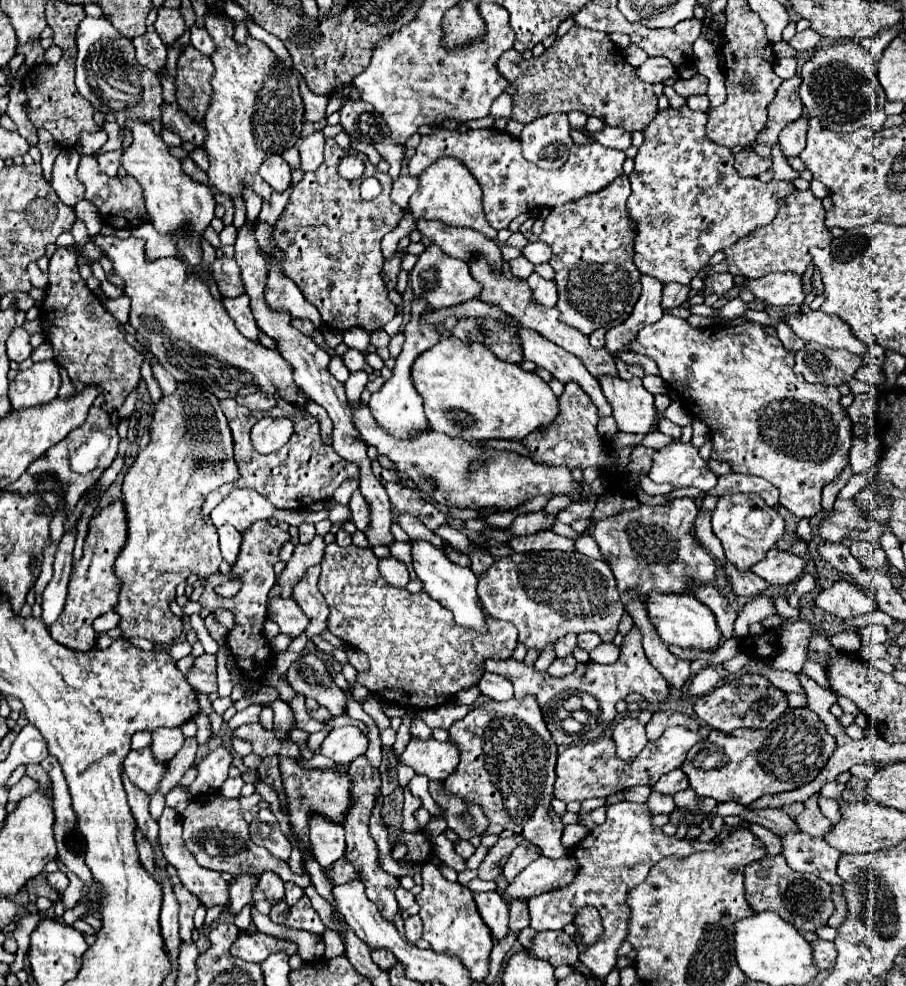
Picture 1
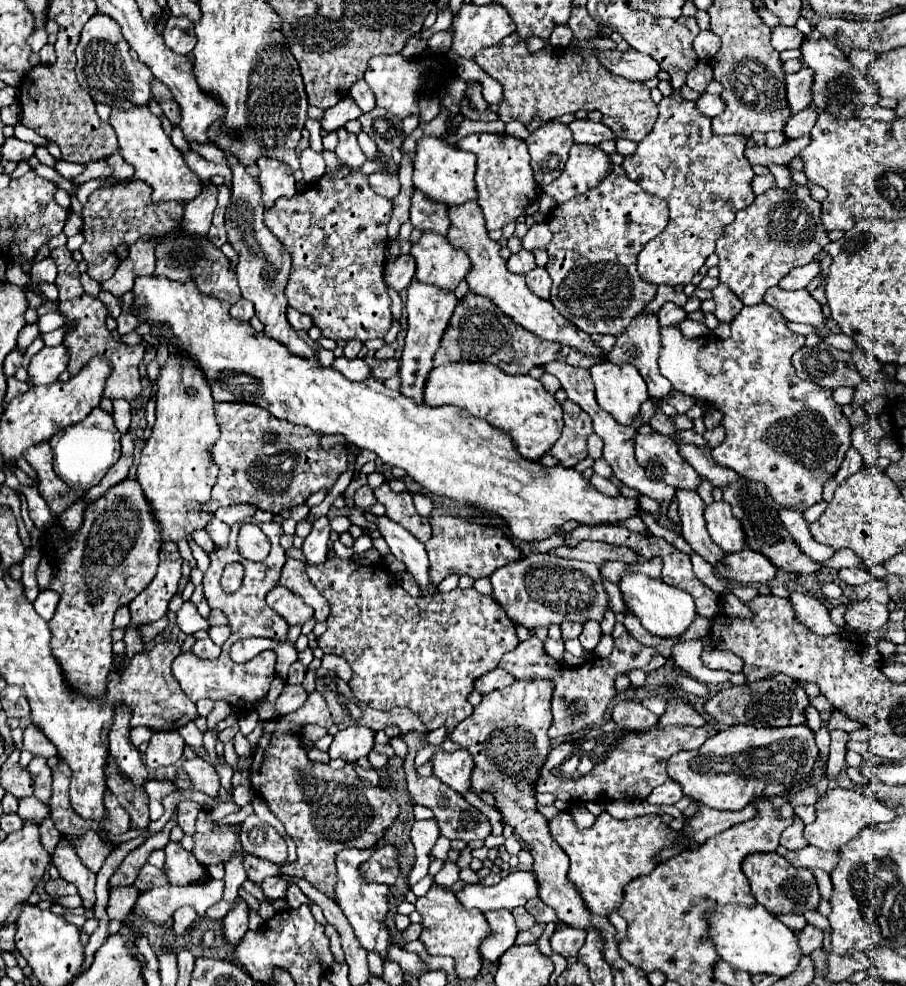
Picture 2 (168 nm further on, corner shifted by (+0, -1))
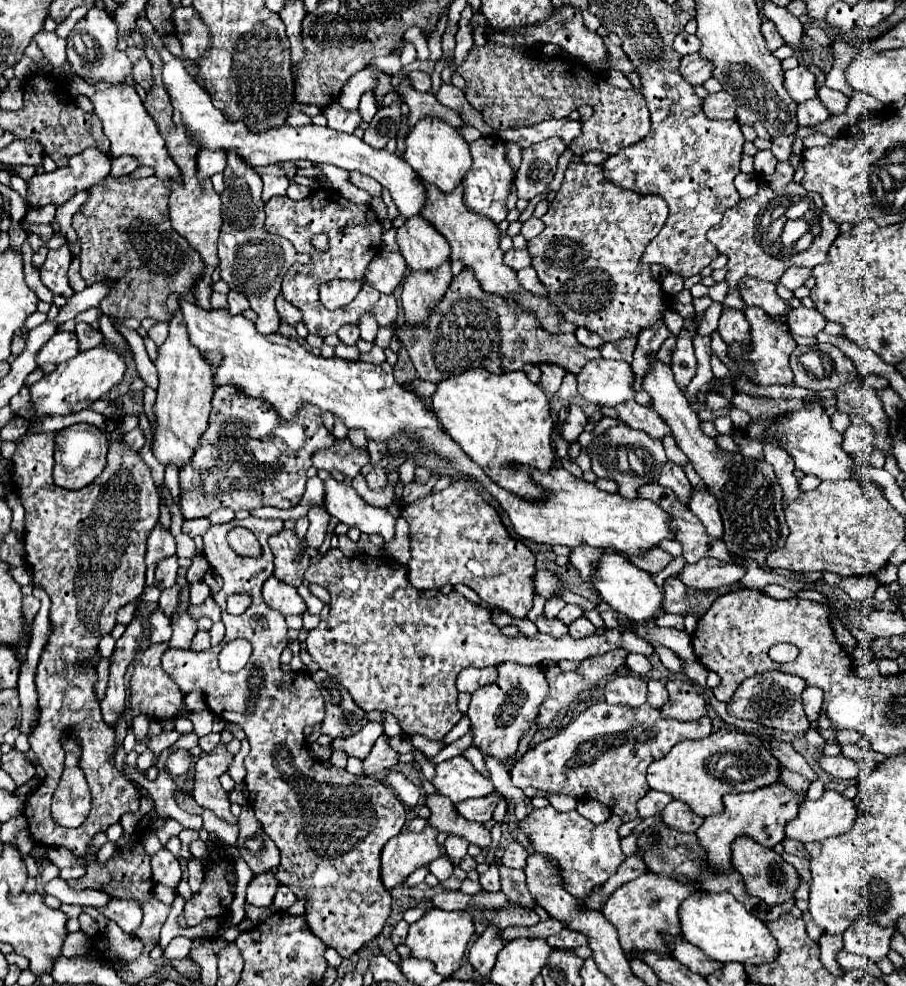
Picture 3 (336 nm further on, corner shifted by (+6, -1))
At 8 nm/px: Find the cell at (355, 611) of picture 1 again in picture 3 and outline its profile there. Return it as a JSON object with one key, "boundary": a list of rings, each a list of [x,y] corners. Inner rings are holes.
{"boundary":[[[328,550],[328,554],[318,564],[308,566],[304,578],[312,584],[324,586],[330,592],[328,618],[320,622],[318,628],[310,630],[306,638],[306,650],[312,660],[330,676],[334,676],[362,710],[390,712],[398,718],[404,734],[422,734],[428,740],[442,740],[464,716],[456,706],[456,678],[468,666],[498,666],[508,660],[524,666],[540,664],[544,660],[582,662],[586,658],[602,656],[614,648],[626,648],[628,652],[644,656],[650,656],[654,652],[654,648],[646,640],[638,638],[626,628],[606,630],[602,636],[588,636],[582,640],[574,640],[572,636],[554,638],[548,634],[524,636],[522,632],[518,632],[516,636],[504,636],[492,622],[492,614],[484,606],[472,604],[460,592],[418,592],[408,584],[406,566],[392,566],[380,557],[362,558],[362,554],[357,554],[349,558],[340,550]]]}

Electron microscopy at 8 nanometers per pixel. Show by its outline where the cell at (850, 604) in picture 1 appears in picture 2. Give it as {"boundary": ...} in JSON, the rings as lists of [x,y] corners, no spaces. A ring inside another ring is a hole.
{"boundary":[[[862,600],[848,606],[844,620],[850,628],[862,632],[878,632],[888,622],[888,608],[884,604]]]}

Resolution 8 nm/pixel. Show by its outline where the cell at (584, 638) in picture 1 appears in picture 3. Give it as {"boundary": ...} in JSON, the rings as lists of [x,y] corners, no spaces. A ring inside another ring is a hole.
{"boundary":[[[580,616],[578,620],[574,620],[568,628],[570,628],[572,638],[586,638],[586,636],[592,636],[596,632],[594,624],[586,616]]]}

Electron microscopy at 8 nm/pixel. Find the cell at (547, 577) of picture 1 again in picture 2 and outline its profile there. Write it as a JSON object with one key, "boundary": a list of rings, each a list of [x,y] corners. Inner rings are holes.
{"boundary":[[[530,554],[518,562],[510,562],[504,568],[498,568],[490,576],[490,580],[494,586],[494,600],[506,610],[508,618],[512,618],[516,624],[522,624],[526,628],[560,624],[562,620],[572,620],[572,622],[596,620],[596,622],[600,622],[604,612],[608,610],[608,594],[600,582],[600,568],[596,564],[568,560],[568,558],[560,558],[556,554]]]}

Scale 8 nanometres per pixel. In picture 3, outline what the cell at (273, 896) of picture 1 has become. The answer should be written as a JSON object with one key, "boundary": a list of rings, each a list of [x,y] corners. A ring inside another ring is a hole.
{"boundary":[[[272,872],[266,874],[256,874],[252,878],[252,882],[248,884],[246,890],[246,902],[260,906],[260,908],[268,908],[274,900],[274,894],[278,890],[278,880],[274,878]]]}

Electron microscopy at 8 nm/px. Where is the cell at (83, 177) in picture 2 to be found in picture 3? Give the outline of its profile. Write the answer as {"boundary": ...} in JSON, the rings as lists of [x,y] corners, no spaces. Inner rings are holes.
{"boundary":[[[86,148],[84,152],[80,152],[78,156],[70,158],[68,166],[64,168],[56,168],[54,172],[44,172],[44,174],[34,174],[26,186],[26,200],[32,208],[40,208],[48,204],[55,204],[57,207],[66,203],[76,192],[92,188],[98,184],[100,180],[104,180],[110,174],[110,162],[108,162],[108,154],[100,152],[98,148]]]}

